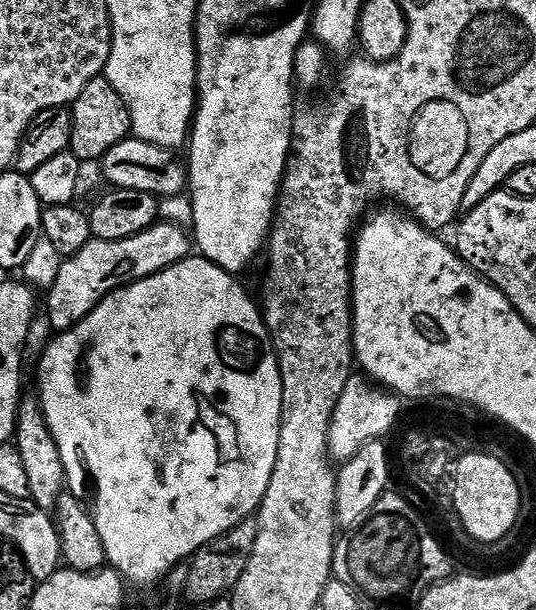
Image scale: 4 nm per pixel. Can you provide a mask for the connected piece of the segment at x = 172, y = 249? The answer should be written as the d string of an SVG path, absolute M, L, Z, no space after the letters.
M158 221L148 231L123 241L92 238L87 245L83 245L83 249L79 249L79 253L68 256L62 262L58 275L48 284L49 300L45 303L45 311L49 314L49 323L54 332L70 331L83 322L112 291L165 271L171 265L190 258L190 255L190 232L164 221Z

